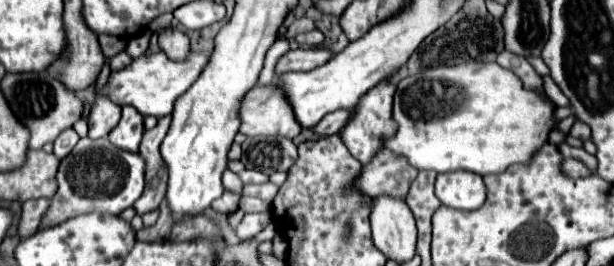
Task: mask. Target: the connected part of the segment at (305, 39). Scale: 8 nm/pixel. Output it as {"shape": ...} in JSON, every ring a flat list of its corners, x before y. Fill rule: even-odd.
{"shape":[[314,29,314,31,308,31,300,37,296,37,296,41,302,43,302,45,308,45,308,47,318,47,324,41,324,35,318,29]]}

